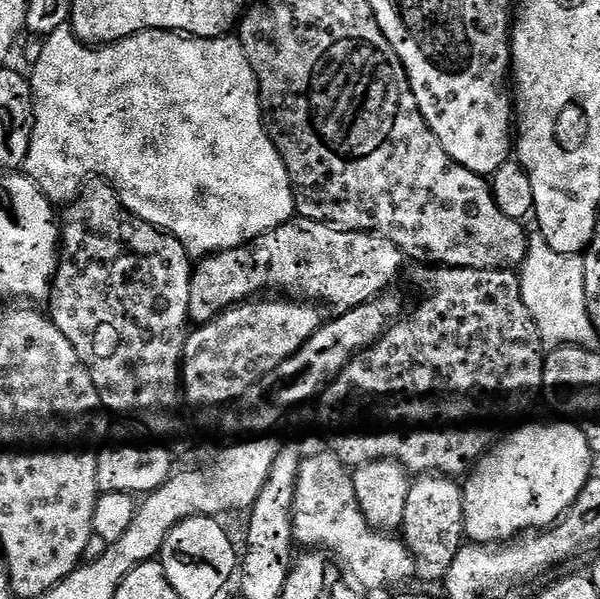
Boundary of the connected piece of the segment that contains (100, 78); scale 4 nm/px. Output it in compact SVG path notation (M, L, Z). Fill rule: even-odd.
M71 25L62 28L54 28L54 32L50 32L43 39L44 42L40 46L40 55L36 58L36 63L30 69L30 81L32 84L32 107L34 108L34 124L32 125L32 140L30 142L30 152L26 156L22 167L23 173L33 178L42 188L43 192L54 204L71 204L80 197L80 191L84 189L90 176L103 180L116 190L120 202L134 216L138 216L142 220L146 220L150 224L154 224L157 228L164 231L165 234L173 234L176 239L184 245L188 257L193 260L199 260L215 254L217 250L229 250L230 248L238 248L242 244L246 244L250 240L254 240L258 236L262 236L266 232L270 232L274 228L278 228L282 224L286 224L296 214L296 196L292 185L292 178L288 175L286 164L282 160L282 156L278 152L278 148L272 143L272 139L268 136L268 131L264 124L264 109L260 106L260 85L256 79L254 68L250 68L250 60L246 56L246 52L242 48L239 37L225 36L223 38L193 38L185 36L179 32L171 30L143 30L141 34L135 34L129 38L123 38L117 42L110 42L102 46L93 46L87 42L80 41Z

